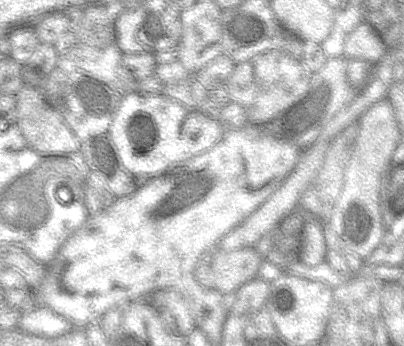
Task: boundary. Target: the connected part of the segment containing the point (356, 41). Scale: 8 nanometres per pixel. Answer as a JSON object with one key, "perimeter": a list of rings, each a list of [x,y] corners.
{"perimeter":[[[362,22],[345,38],[344,57],[349,60],[364,60],[377,64],[388,53],[378,33],[369,24]]]}

